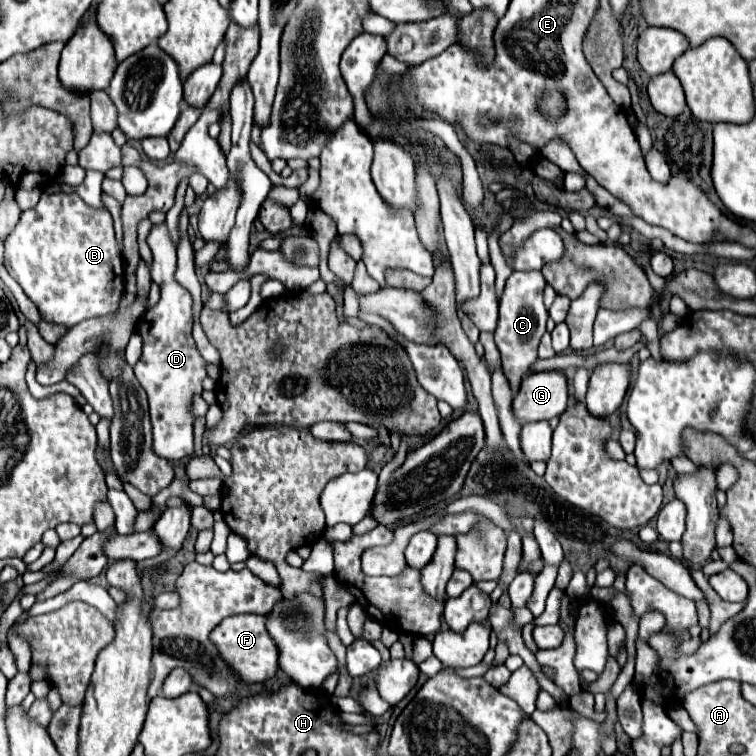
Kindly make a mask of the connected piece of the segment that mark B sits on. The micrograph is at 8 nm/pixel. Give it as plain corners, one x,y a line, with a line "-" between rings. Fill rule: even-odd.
43,193
33,209
21,213
17,227
5,241
5,267
25,295
37,305
41,315
65,327
117,311
125,293
125,267
121,249
115,241
111,213
107,209
89,207
77,193

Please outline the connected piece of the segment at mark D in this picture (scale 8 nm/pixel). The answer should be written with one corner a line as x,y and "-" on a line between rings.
157,225
147,237
147,245
153,251
151,279
161,289
159,303
149,309
137,323
137,333
143,337
143,355
135,365
135,377
149,397
149,413
153,425
153,447
159,457
179,461
193,455
193,417
189,415
193,393
201,393
201,381
205,379
205,361
199,355
191,337
191,293
177,283
175,269
175,245
169,239
167,227

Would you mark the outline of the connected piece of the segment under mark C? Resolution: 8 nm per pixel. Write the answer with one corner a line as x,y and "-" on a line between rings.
515,271
505,283
505,291
499,301
499,325
495,331
495,343
501,353
503,373
509,381
513,395
517,395
521,379
531,371
537,361
537,347
545,333
545,323
549,313
543,305
543,287
545,279
541,271

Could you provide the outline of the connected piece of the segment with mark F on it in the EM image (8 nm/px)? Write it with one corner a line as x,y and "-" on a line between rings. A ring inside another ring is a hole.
231,615
225,617
211,633
211,641
217,645
221,657
233,665
233,671
249,683
263,683
279,671
279,647
267,633
265,615

